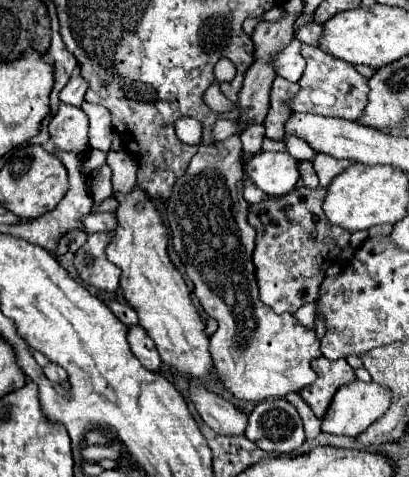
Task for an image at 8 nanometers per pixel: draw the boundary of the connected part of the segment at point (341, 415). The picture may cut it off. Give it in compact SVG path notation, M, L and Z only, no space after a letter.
M356 380L348 386L342 386L324 418L322 418L322 432L328 432L328 434L336 434L336 436L352 436L356 438L358 434L362 434L374 420L378 420L378 416L382 416L382 412L386 412L386 408L390 406L390 392L386 392L386 388L374 384L374 382L362 382L362 380Z

